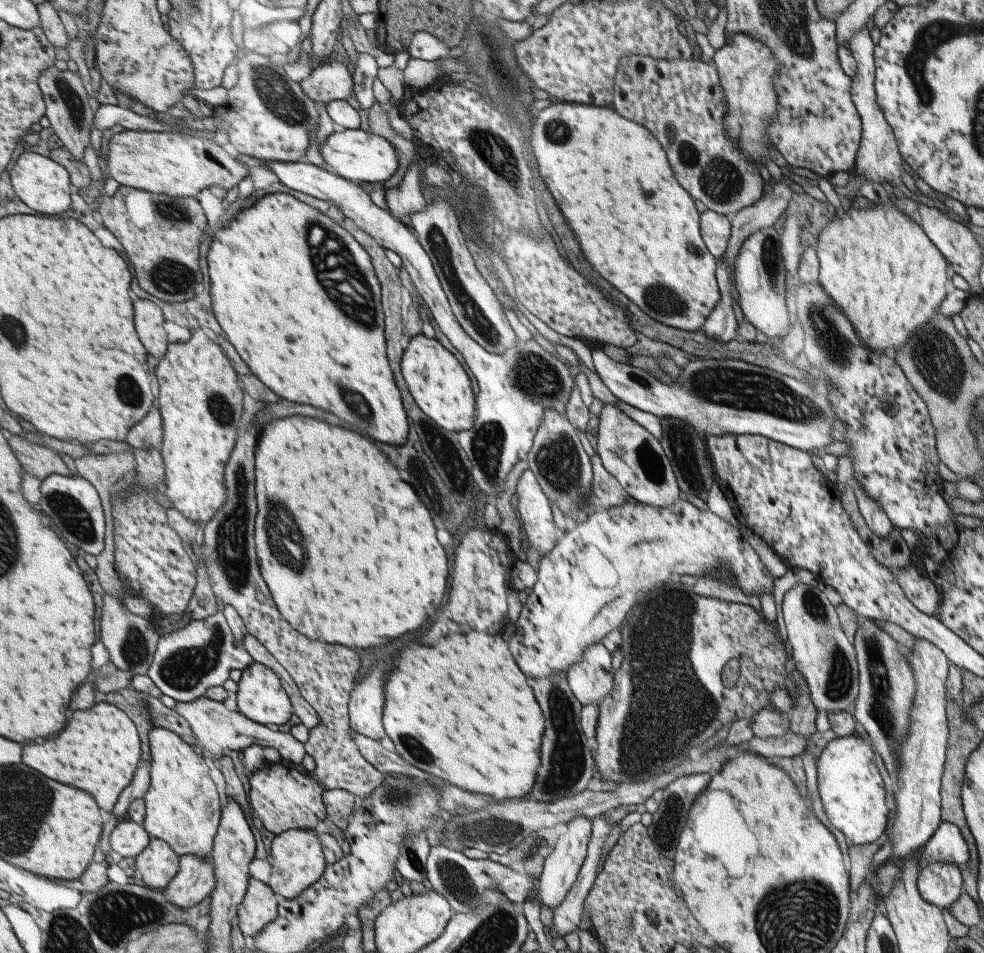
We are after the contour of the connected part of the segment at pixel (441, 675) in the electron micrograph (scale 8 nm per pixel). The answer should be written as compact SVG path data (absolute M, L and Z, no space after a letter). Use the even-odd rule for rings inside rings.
M467 632L467 634L451 634L451 636L447 636L447 638L441 638L435 646L419 646L419 644L407 644L401 652L399 652L399 666L395 666L395 670L391 670L391 678L387 678L387 706L383 706L383 726L387 726L387 736L391 738L391 742L395 744L395 752L401 756L401 758L405 758L411 766L415 766L415 768L419 768L419 770L423 770L423 772L429 772L429 774L433 774L433 776L437 776L437 778L441 778L441 780L445 780L445 782L449 782L449 784L453 784L453 786L457 786L457 788L463 788L463 790L469 790L469 792L475 792L475 790L479 790L479 786L477 786L477 782L483 782L483 780L479 780L481 776L477 774L477 764L479 764L479 760L481 760L481 756L485 756L487 752L499 752L499 756L503 754L505 758L509 758L509 760L503 760L503 770L505 770L505 780L503 780L503 799L515 798L515 796L523 796L523 794L527 794L529 790L531 790L531 786L533 786L533 780L535 780L535 772L537 772L537 768L539 768L539 744L541 744L541 736L543 736L543 716L541 716L541 710L539 710L539 706L537 706L537 702L535 702L535 698L533 698L533 694L531 694L531 688L527 686L527 682L525 682L525 676L521 674L521 670L517 670L517 666L515 666L515 662L513 662L513 658L511 658L511 654L509 654L509 650L507 650L507 644L499 638L499 636L489 636L489 634L481 634L481 632ZM511 742L521 742L521 744L513 744L513 750L517 752L513 758L511 758Z

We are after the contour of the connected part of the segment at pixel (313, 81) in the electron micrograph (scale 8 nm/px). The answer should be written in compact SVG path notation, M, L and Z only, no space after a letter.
M343 62L315 66L310 76L301 82L304 92L314 101L347 100L352 94L352 71Z

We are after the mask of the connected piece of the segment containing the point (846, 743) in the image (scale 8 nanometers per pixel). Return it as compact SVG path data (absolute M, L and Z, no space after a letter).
M858 736L836 737L825 744L815 761L817 792L823 812L831 826L843 834L847 844L883 840L881 832L885 830L887 822L887 806L883 802L883 782L875 764L871 762L872 750L869 743L859 740Z

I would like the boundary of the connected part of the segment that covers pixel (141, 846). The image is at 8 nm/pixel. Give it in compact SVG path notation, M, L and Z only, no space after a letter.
M132 821L121 822L111 833L113 850L123 857L137 858L151 844L151 834L145 831L142 824Z

